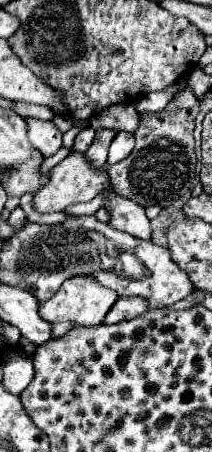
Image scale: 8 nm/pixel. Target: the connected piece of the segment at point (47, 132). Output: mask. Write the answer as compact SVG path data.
M25 119L27 121L27 137L29 141L45 155L45 157L51 157L55 155L63 141L63 133L49 121L39 121L39 119Z

